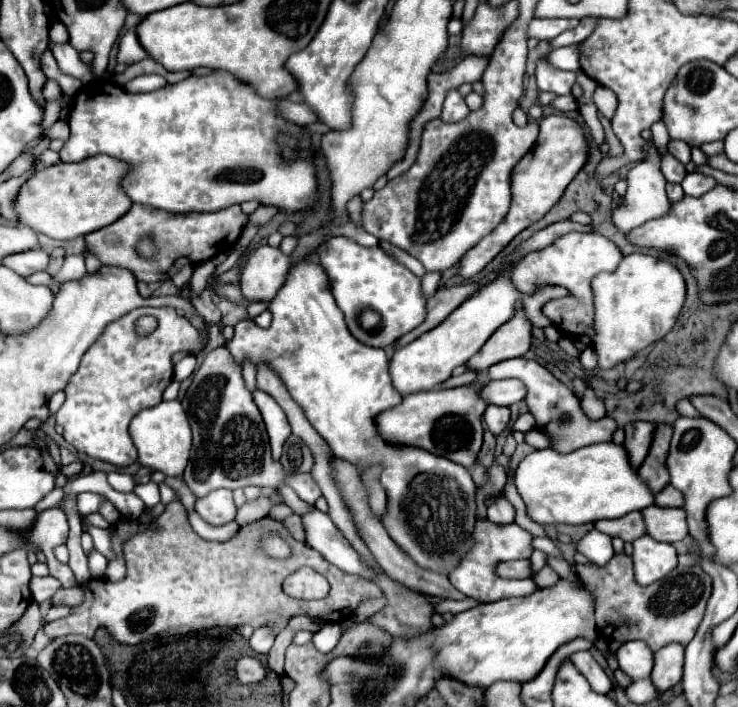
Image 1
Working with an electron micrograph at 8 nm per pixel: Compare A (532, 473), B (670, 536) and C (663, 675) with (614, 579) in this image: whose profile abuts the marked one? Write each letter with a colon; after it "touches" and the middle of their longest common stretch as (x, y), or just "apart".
A: apart
B: apart
C: touches (670, 643)

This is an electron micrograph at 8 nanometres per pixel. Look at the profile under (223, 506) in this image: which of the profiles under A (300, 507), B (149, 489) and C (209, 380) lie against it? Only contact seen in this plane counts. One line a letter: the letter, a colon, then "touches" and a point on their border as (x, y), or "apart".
A: apart
B: apart
C: touches (215, 490)

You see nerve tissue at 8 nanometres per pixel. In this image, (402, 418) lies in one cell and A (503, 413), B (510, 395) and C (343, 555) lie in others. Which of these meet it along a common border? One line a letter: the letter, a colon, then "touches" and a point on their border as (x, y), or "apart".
A: touches (482, 417)
B: touches (480, 397)
C: apart

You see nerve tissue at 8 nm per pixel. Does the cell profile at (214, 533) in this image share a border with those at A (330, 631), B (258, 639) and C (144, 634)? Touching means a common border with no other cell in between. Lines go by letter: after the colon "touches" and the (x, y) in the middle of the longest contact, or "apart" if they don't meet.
A: apart
B: apart
C: touches (205, 538)

